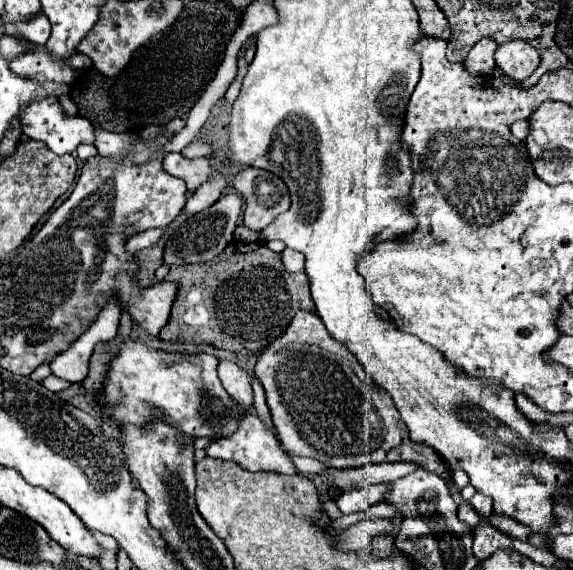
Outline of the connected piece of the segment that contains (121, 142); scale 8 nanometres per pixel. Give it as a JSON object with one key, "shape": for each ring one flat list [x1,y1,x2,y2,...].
{"shape":[[98,127,94,131,96,131,96,149,102,157,122,155,126,149,132,147,128,133,110,133]]}

